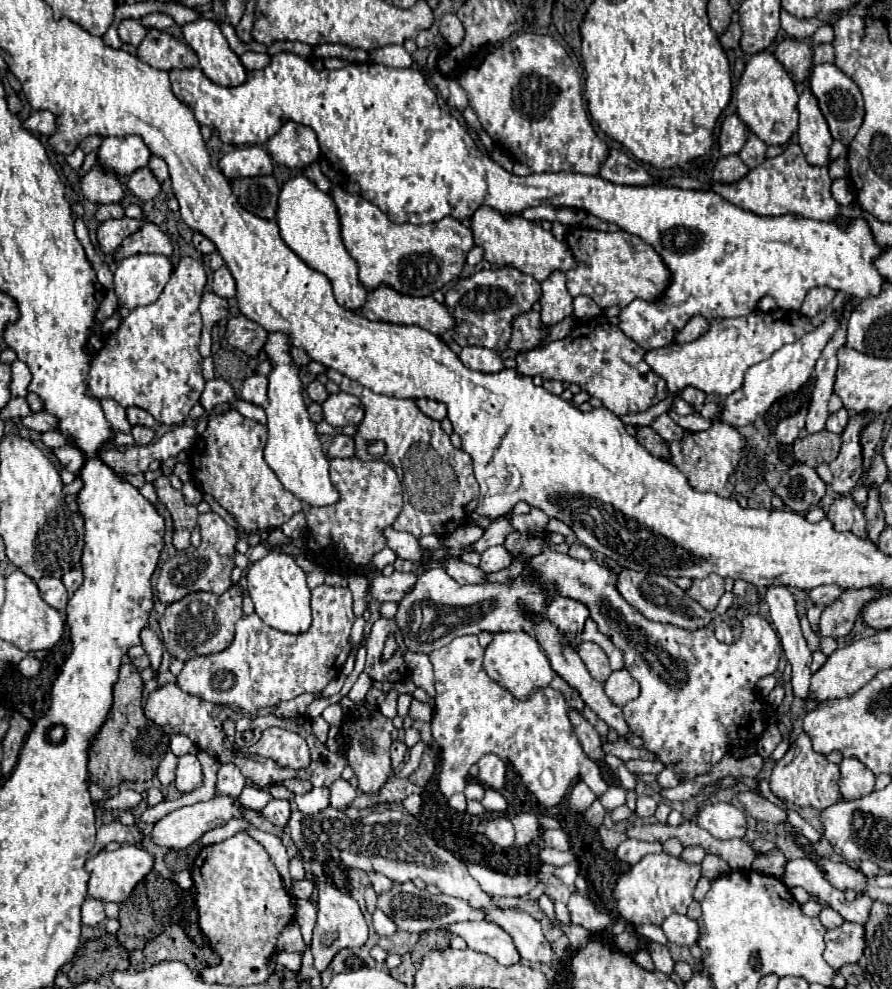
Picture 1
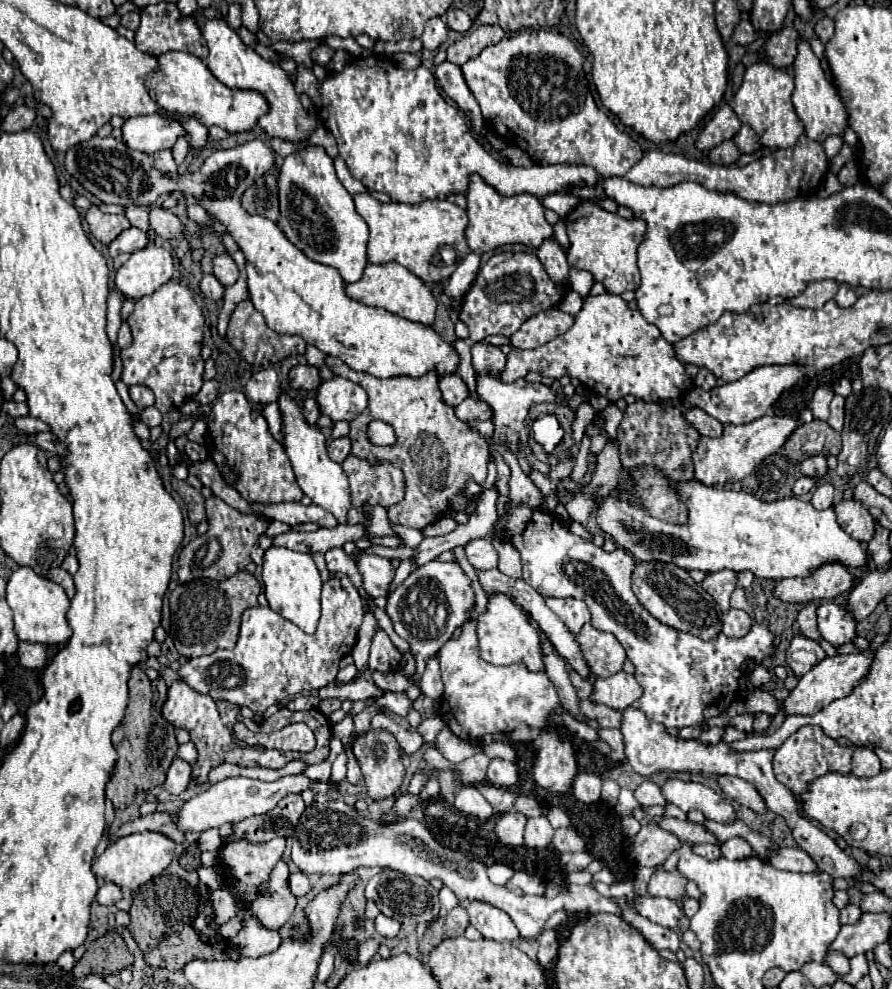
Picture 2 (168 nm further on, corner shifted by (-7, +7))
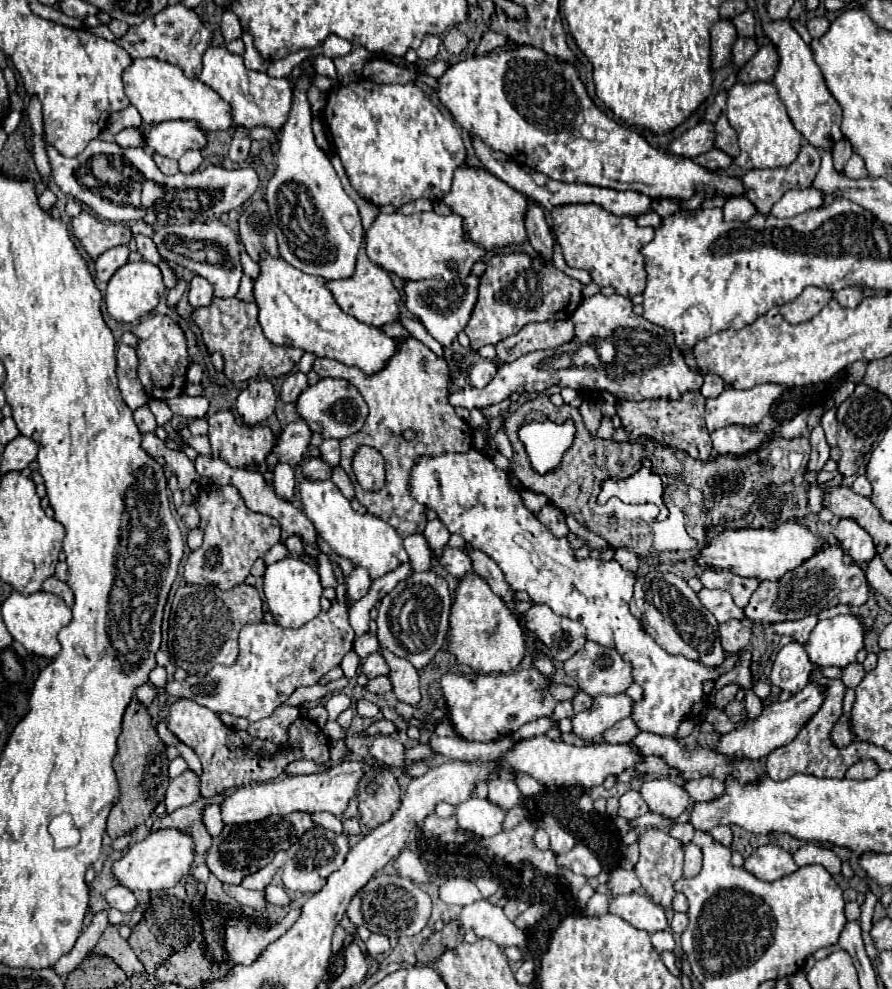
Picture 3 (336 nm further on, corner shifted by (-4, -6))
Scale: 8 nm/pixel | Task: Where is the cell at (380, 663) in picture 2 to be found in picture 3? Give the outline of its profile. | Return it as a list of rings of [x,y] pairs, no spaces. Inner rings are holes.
[[[375,651],[367,659],[363,659],[361,671],[363,671],[363,675],[367,675],[367,679],[375,679],[379,675],[389,675],[389,667],[379,651]]]

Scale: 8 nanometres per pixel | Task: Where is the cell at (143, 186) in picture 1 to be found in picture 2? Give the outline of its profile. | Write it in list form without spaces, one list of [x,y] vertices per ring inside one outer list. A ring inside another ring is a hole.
[[[170,150],[154,152],[154,154],[152,154],[152,158],[154,158],[154,166],[156,166],[158,170],[162,170],[162,172],[170,172],[170,174],[174,174],[174,172],[176,172],[176,162],[174,162],[174,158],[172,158],[172,152],[170,152]]]

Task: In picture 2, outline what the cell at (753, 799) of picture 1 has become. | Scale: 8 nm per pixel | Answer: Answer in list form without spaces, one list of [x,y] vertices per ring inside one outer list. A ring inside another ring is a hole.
[[[718,776],[718,784],[720,784],[722,792],[728,798],[736,800],[738,804],[742,804],[754,812],[766,812],[768,810],[762,796],[746,780],[736,778],[736,776]]]

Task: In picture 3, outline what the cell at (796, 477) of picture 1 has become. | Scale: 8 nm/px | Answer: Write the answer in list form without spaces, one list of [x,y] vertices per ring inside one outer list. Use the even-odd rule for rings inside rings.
[[[817,425],[811,433],[811,457],[809,457],[809,465],[807,465],[807,471],[813,471],[813,473],[819,473],[825,465],[825,461],[829,459],[829,445],[825,441],[825,435],[823,435],[823,429],[821,425]]]

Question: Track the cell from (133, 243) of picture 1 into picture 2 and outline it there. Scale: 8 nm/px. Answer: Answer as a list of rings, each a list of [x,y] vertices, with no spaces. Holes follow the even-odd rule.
[[[128,228],[124,230],[112,244],[110,244],[110,256],[116,258],[118,254],[122,252],[136,252],[136,250],[142,250],[148,242],[148,236],[146,232],[138,230],[138,228]]]

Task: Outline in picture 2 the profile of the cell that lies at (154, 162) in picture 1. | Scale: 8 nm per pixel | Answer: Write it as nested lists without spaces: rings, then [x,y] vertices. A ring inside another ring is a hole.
[[[180,138],[180,140],[174,144],[174,148],[172,148],[174,160],[176,160],[178,164],[182,164],[182,162],[184,162],[184,158],[188,156],[188,152],[190,152],[190,144],[188,144],[188,138]]]

